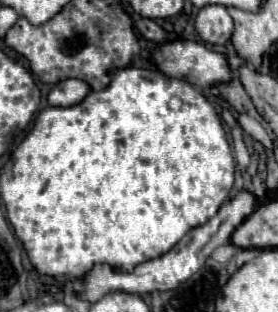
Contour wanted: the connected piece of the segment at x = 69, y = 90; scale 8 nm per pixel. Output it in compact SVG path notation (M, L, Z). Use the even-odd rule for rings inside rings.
M65 79L65 81L59 81L51 89L47 101L53 107L71 107L71 105L83 101L87 93L89 93L89 85L85 81L81 81L81 79Z

